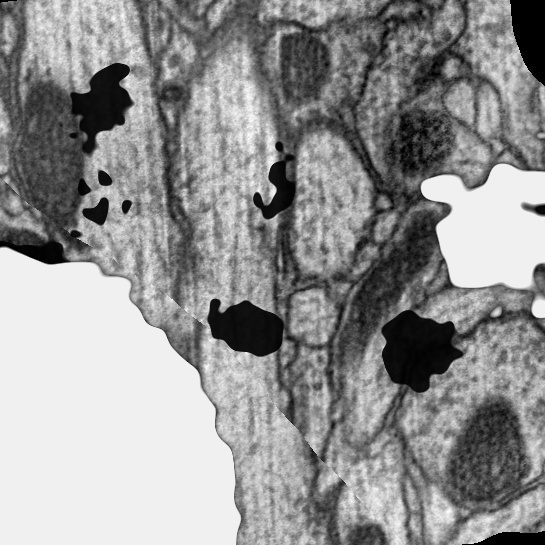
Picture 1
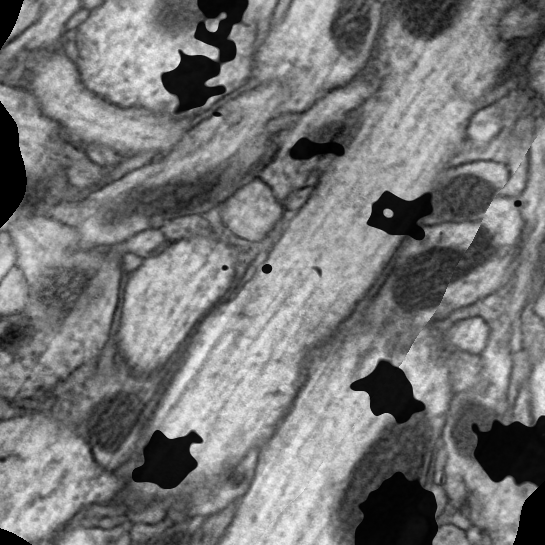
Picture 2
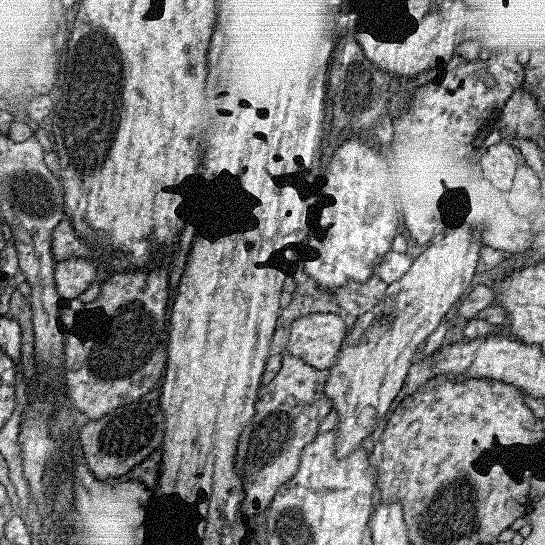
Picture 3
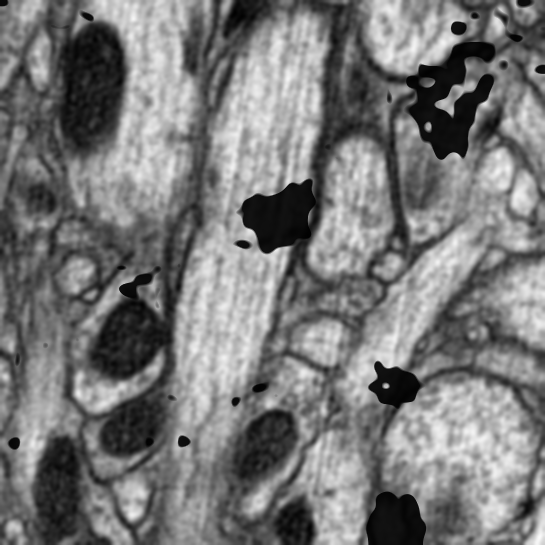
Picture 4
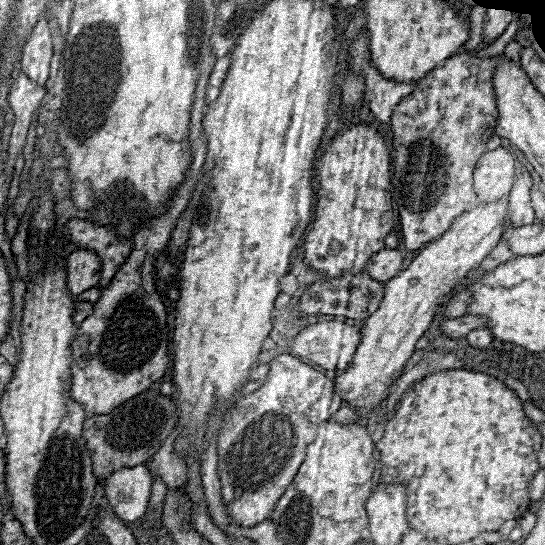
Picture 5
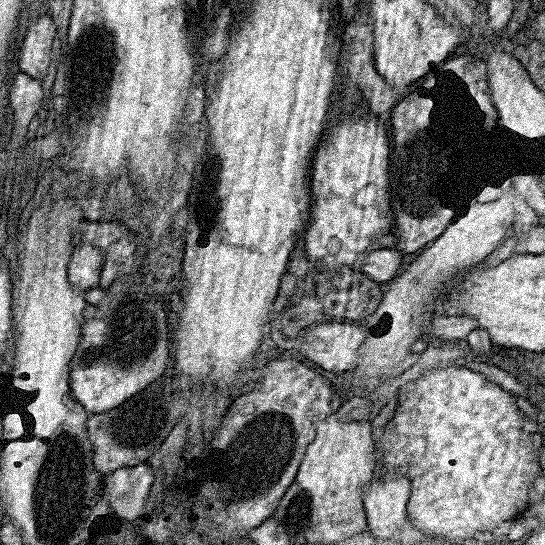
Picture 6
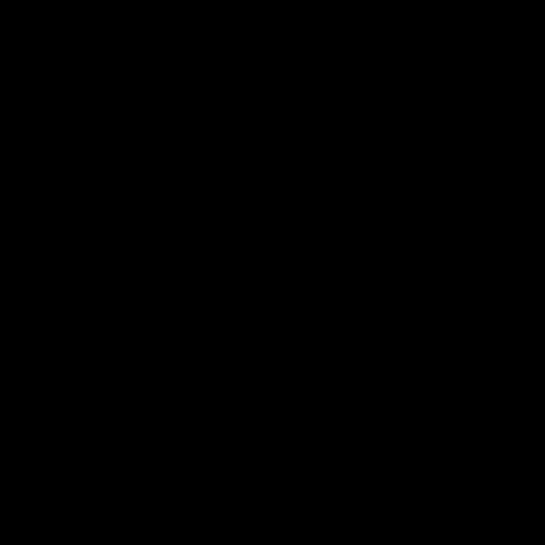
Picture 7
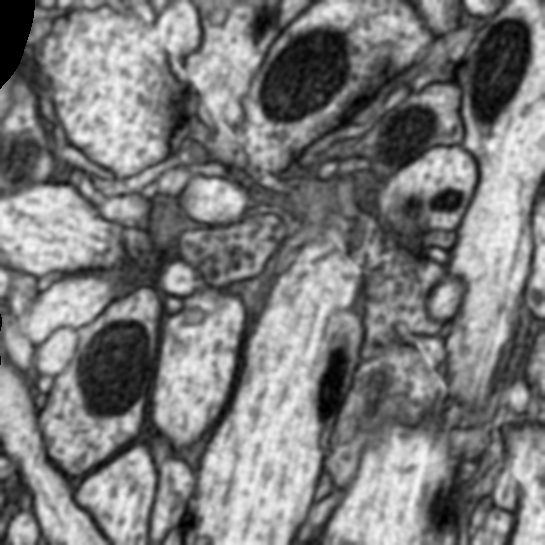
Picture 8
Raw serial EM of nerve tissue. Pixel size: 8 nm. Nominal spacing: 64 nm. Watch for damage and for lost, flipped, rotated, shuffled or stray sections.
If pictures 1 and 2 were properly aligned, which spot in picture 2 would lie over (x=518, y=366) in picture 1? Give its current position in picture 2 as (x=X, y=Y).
(x=117, y=50)

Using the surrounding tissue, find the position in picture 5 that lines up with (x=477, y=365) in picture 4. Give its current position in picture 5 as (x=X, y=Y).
(x=477, y=365)

